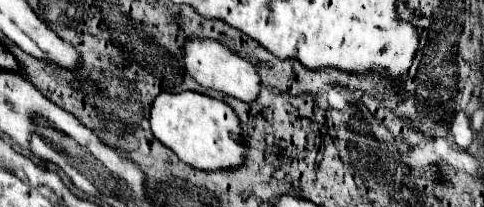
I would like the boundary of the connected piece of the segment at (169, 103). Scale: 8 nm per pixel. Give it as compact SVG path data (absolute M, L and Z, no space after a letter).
M162 92L152 104L150 126L154 136L164 146L168 146L184 164L196 170L236 170L246 160L244 130L240 126L240 120L236 112L220 98L198 92Z

